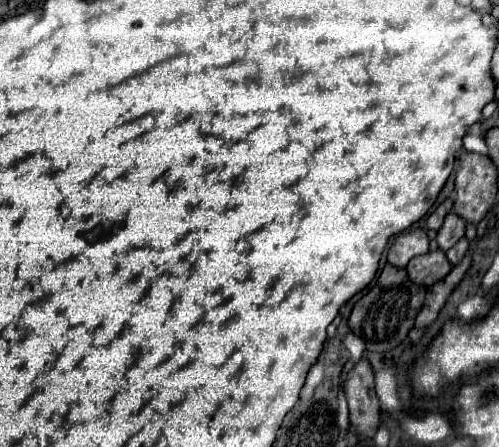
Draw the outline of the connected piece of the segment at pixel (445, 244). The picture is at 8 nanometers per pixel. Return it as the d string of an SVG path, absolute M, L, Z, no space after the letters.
M453 211L447 213L447 217L443 221L443 227L437 231L437 243L439 243L439 247L443 251L451 249L463 235L465 235L465 221L459 215L455 215Z

